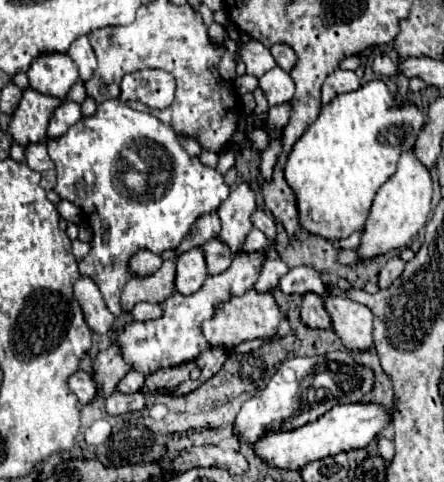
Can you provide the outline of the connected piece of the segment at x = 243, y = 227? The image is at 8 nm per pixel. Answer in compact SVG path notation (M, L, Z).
M249 182L239 184L231 196L219 206L221 218L221 234L219 238L237 254L247 232L253 228L251 214L257 210L255 192Z

